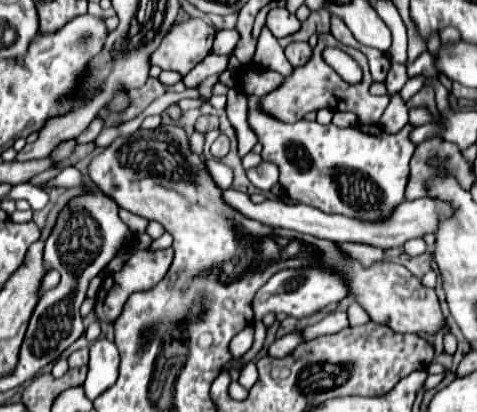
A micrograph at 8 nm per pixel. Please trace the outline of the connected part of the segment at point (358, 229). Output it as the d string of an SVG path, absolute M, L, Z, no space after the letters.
M233 188L223 190L223 198L229 206L239 210L247 218L253 218L253 220L263 222L273 228L289 228L289 230L295 230L301 234L311 234L315 238L325 238L325 240L333 240L333 242L363 242L363 244L373 244L373 246L385 248L385 250L403 246L411 238L421 238L423 234L433 234L437 230L437 222L439 222L439 202L435 206L435 200L431 200L431 198L419 198L413 202L405 200L387 218L383 218L383 222L359 222L357 218L347 218L341 214L325 214L307 204L287 206L281 200L265 200L263 204L253 204L247 194L233 190Z

